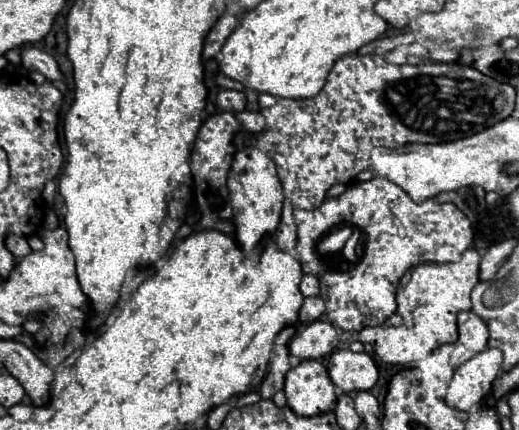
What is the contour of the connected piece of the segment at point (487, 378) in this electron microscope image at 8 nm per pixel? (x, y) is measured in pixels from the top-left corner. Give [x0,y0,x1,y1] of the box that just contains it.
[445,348,503,412]

